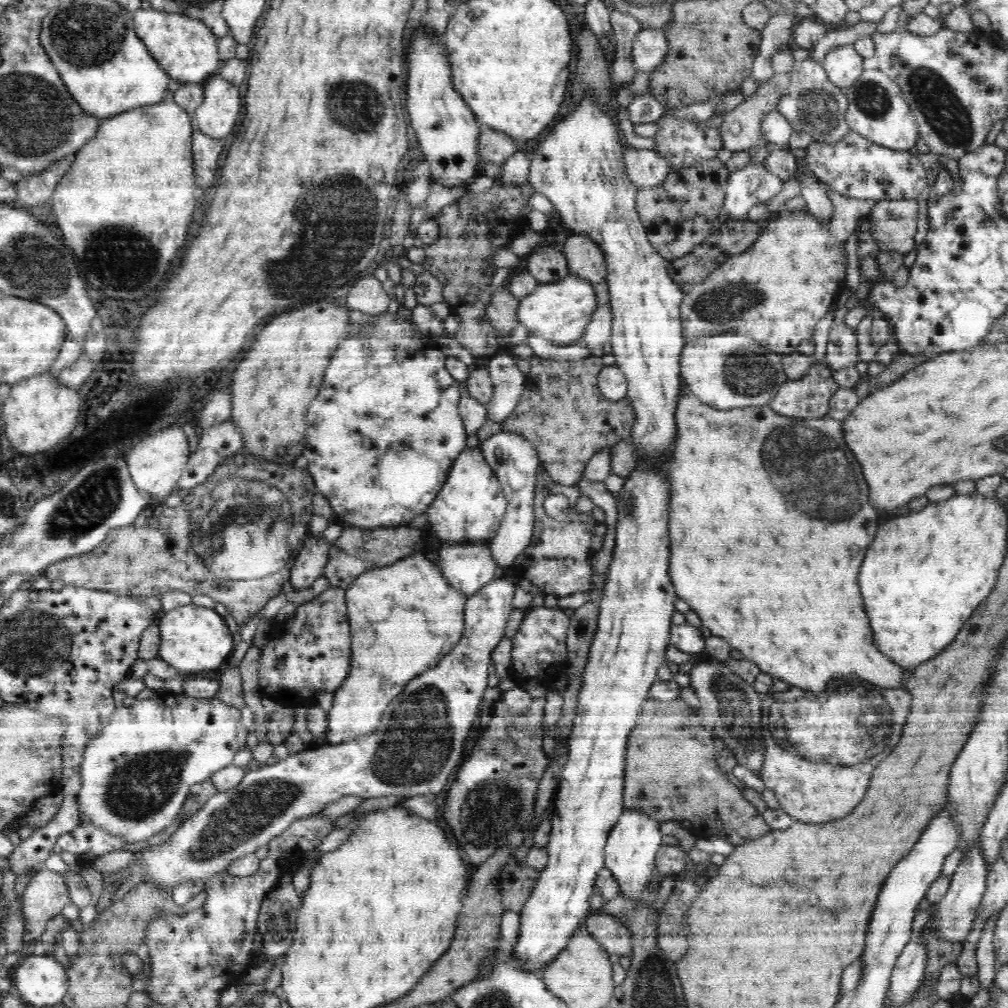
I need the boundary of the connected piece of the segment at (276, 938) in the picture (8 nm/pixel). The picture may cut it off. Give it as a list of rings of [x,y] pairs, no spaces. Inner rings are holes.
[[[288,874],[280,876],[278,885],[267,894],[258,914],[265,961],[285,957],[294,942],[297,914],[301,900]]]

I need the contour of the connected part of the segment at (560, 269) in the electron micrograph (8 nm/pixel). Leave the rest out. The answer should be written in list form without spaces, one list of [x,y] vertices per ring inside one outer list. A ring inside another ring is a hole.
[[[540,246],[526,257],[527,270],[542,284],[558,283],[570,275],[569,261],[554,247]]]

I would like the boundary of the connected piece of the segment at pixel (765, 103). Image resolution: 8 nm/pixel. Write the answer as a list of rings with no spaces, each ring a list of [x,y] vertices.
[[[775,73],[770,80],[762,82],[756,89],[755,93],[747,98],[743,104],[740,104],[735,110],[724,115],[722,125],[718,128],[718,133],[723,142],[725,149],[732,152],[740,152],[741,150],[748,150],[759,144],[759,140],[763,134],[761,131],[762,120],[771,111],[774,111],[778,107],[778,102],[786,91],[790,84],[790,73]]]

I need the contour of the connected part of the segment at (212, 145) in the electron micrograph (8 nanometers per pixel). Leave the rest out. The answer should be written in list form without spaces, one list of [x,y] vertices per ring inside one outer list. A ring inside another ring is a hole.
[[[194,130],[193,132],[193,165],[194,174],[196,176],[196,184],[198,188],[206,190],[210,186],[216,184],[216,168],[218,168],[218,160],[224,152],[224,144],[218,140],[206,136],[203,132]]]

